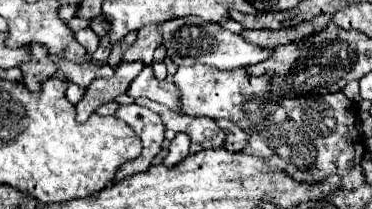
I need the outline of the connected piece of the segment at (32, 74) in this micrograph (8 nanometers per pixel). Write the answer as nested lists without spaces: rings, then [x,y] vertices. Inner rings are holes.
[[[30,45],[30,61],[20,65],[20,71],[24,75],[24,85],[32,93],[40,89],[40,81],[52,77],[58,67],[48,59],[48,51],[42,45]]]

